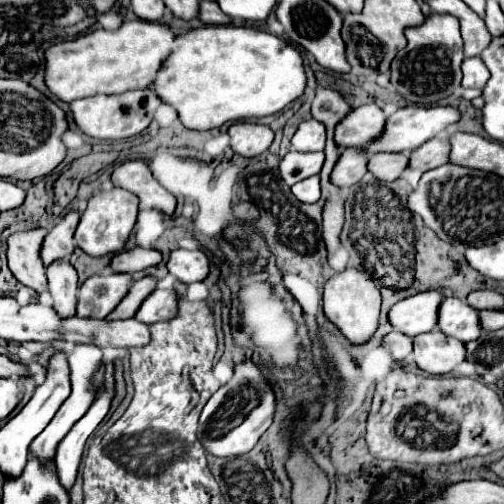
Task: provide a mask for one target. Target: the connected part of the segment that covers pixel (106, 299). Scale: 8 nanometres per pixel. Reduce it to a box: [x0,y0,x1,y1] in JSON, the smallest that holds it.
[79,273,133,317]

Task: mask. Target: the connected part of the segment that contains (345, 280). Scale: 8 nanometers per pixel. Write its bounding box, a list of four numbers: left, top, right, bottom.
[323,269,381,345]

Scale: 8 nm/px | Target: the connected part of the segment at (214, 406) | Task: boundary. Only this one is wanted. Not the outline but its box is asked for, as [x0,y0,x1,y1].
[197,359,275,457]

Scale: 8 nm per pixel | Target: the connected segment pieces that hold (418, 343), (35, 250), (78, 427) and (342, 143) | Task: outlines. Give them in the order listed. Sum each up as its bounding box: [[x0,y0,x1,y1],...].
[[413,329,465,375],[9,229,47,293],[55,363,113,491],[335,103,387,149]]

